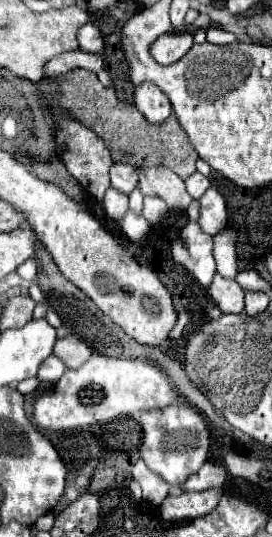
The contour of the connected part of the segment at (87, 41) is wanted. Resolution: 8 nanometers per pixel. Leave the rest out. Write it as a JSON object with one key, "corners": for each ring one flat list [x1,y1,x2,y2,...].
{"corners":[[87,23,77,31,77,41,79,47,87,53,103,53,103,39,93,23]]}

